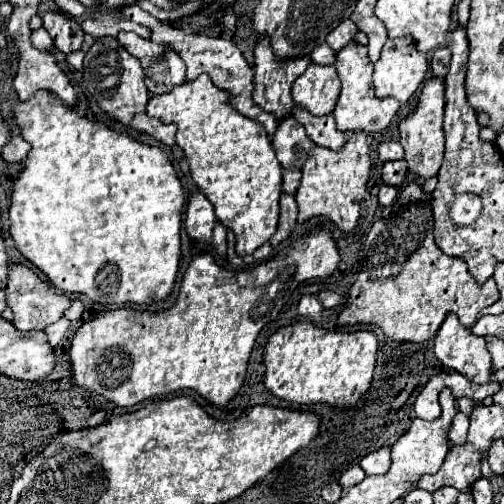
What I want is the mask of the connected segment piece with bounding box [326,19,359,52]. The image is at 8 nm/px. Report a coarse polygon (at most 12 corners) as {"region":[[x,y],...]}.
{"region":[[344,20],[328,34],[326,42],[337,52],[358,31],[352,20]]}

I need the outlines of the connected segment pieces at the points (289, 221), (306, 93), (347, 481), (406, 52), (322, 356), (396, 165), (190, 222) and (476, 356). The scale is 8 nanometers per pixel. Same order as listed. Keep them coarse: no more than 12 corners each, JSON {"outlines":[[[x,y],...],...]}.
{"outlines":[[[281,194],[277,232],[269,244],[283,242],[297,220],[293,194]],[[311,64],[293,100],[315,116],[333,112],[341,82],[333,66]],[[359,466],[341,474],[339,484],[343,488],[359,484],[365,478]],[[407,38],[387,40],[373,70],[375,96],[407,102],[427,56]],[[309,320],[269,336],[265,386],[351,408],[377,338]],[[385,162],[383,182],[401,186],[407,162]],[[201,192],[189,198],[185,230],[227,252],[225,228]],[[447,314],[435,356],[475,384],[491,380],[485,340]]]}

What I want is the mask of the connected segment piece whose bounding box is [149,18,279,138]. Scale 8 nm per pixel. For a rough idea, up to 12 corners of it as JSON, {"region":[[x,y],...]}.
{"region":[[157,18],[151,40],[169,44],[187,80],[207,72],[231,104],[273,138],[277,118],[253,102],[253,68],[223,38]]}

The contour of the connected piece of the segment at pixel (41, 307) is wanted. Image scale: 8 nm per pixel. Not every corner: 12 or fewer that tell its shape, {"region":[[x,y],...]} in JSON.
{"region":[[25,264],[5,284],[21,332],[57,322],[71,300]]}

